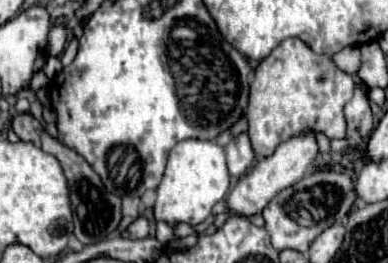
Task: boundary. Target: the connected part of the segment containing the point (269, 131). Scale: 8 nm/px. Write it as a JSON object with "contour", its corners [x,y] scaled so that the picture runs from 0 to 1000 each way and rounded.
{"contour":[[[735,148],[657,262],[657,300],[642,346],[642,407],[631,430],[652,574],[688,597],[724,536],[791,490],[838,506],[853,536],[889,529],[894,468],[884,407],[910,354],[915,300],[869,262],[853,217],[807,202],[771,148]]]}

